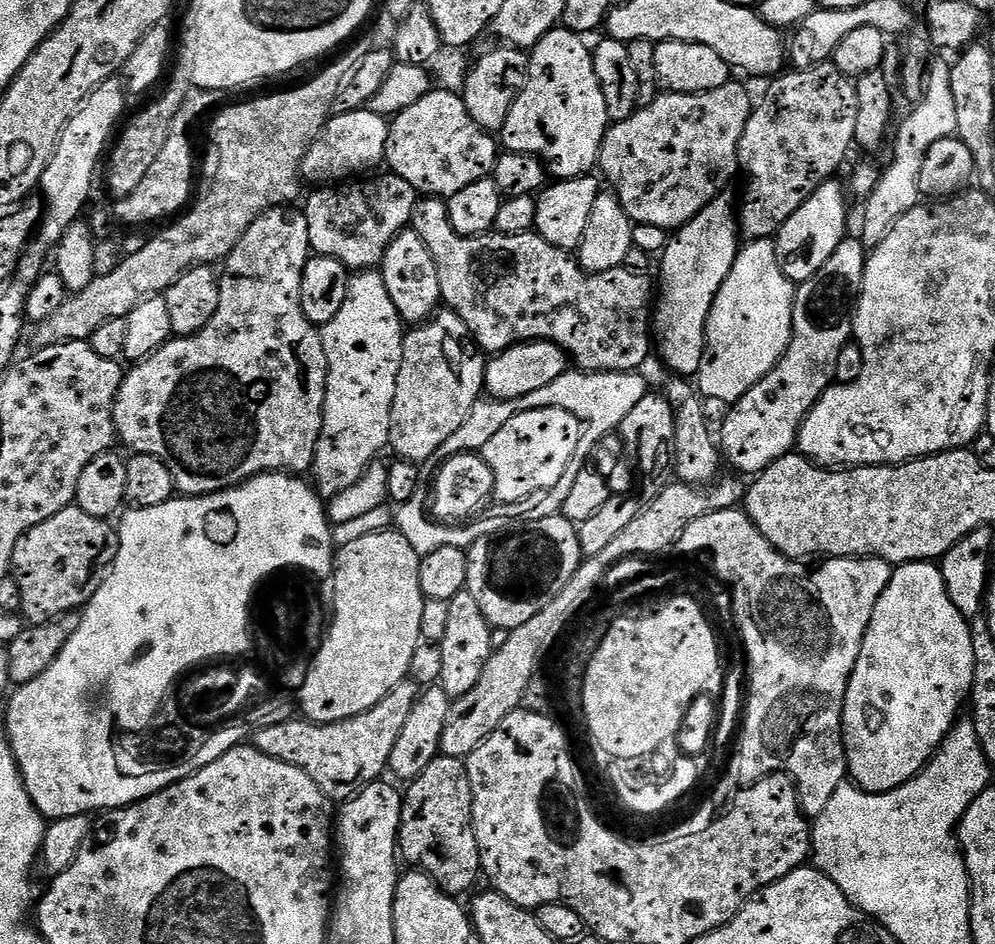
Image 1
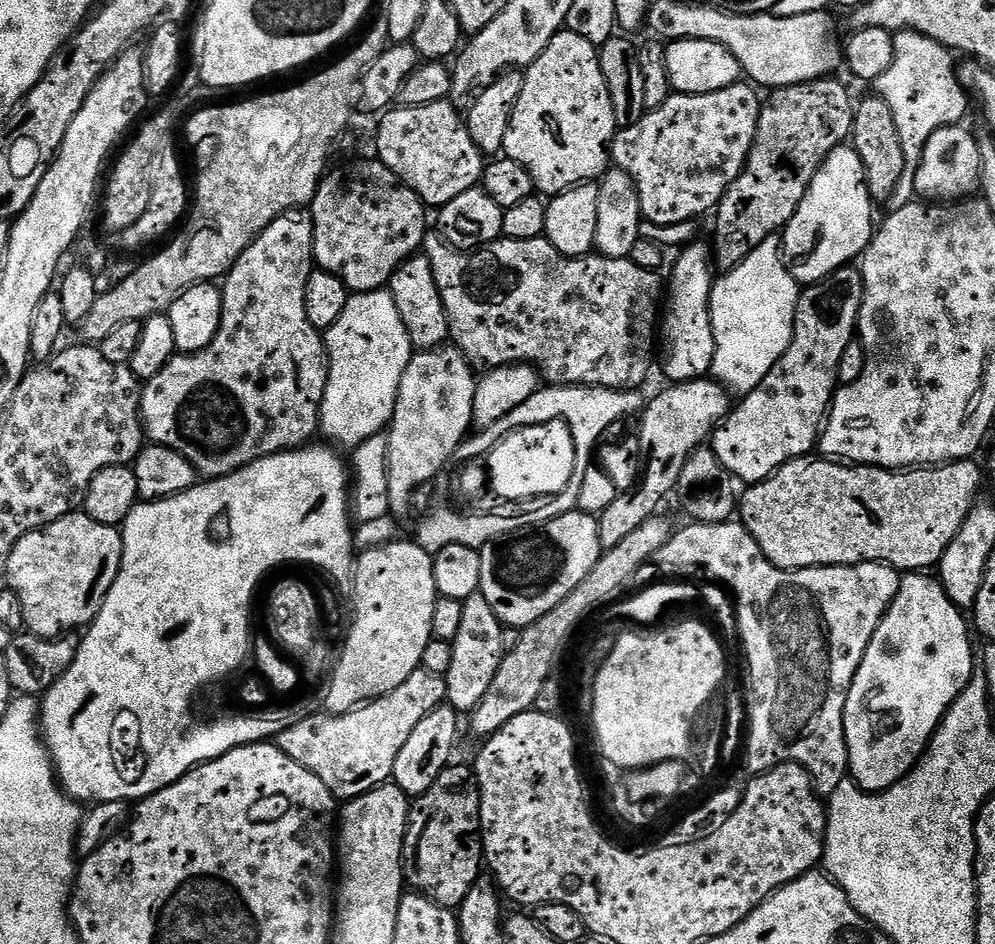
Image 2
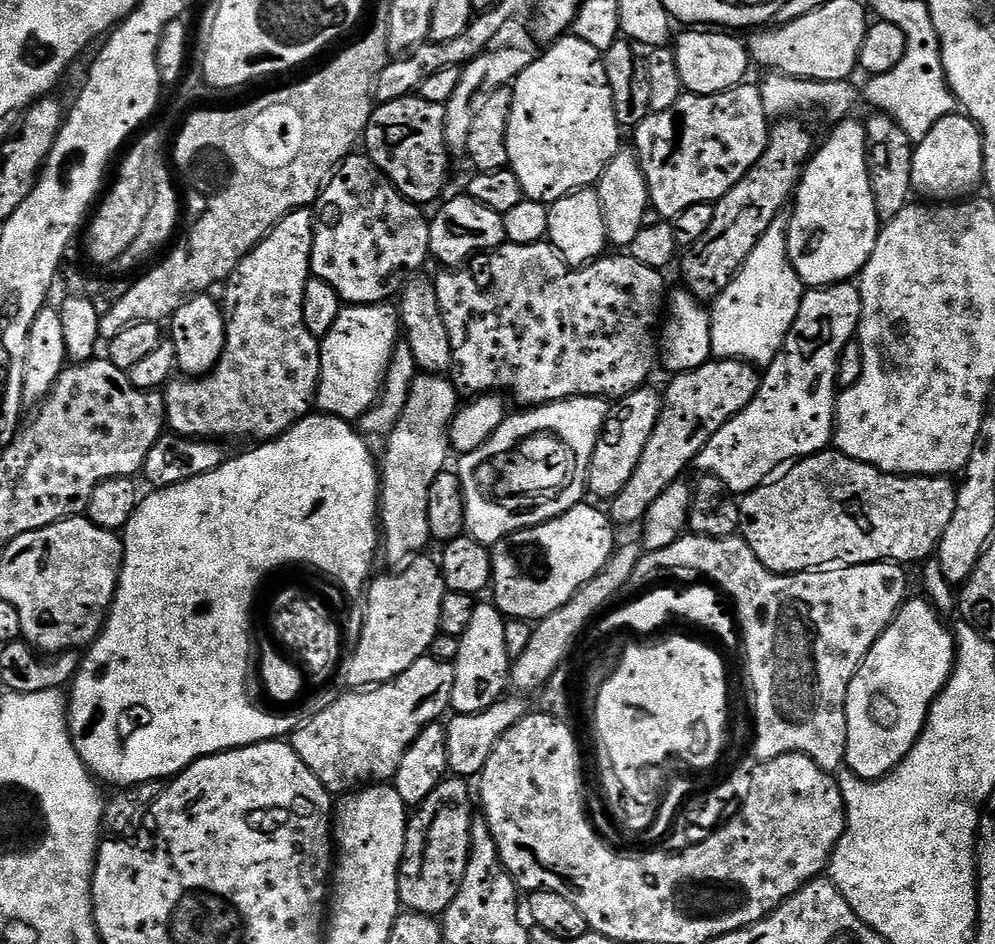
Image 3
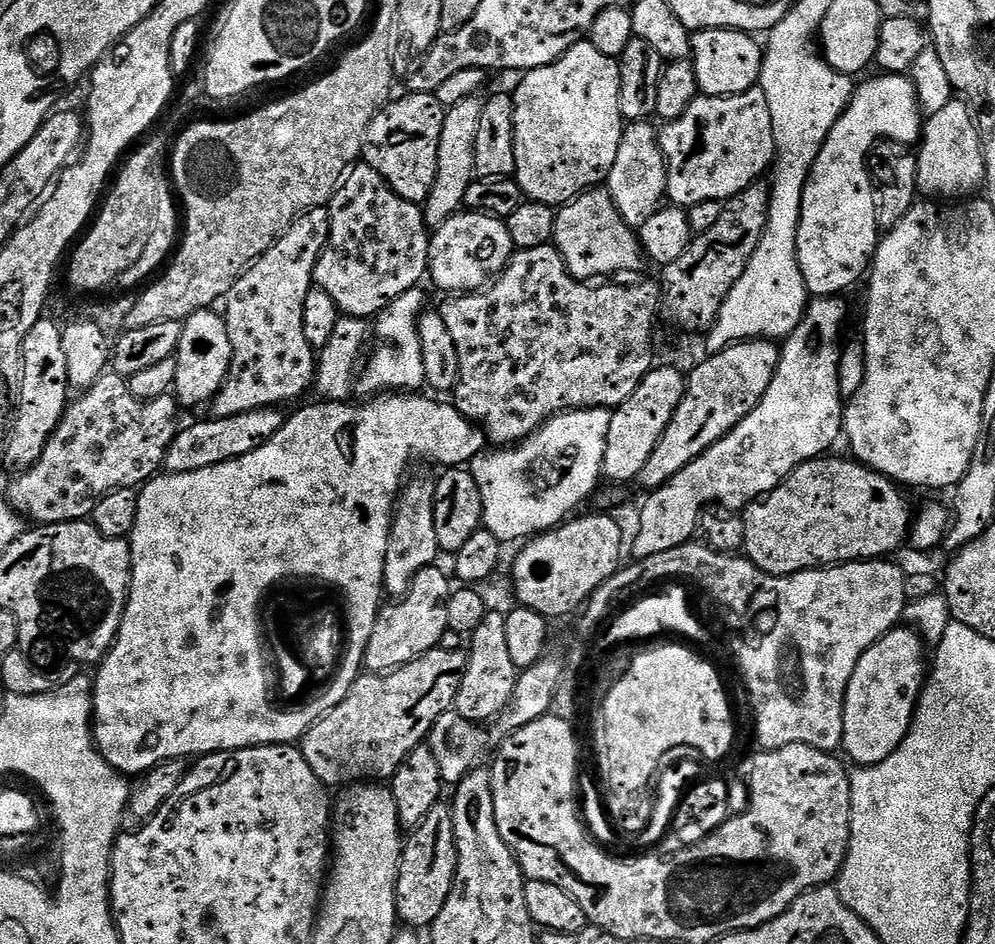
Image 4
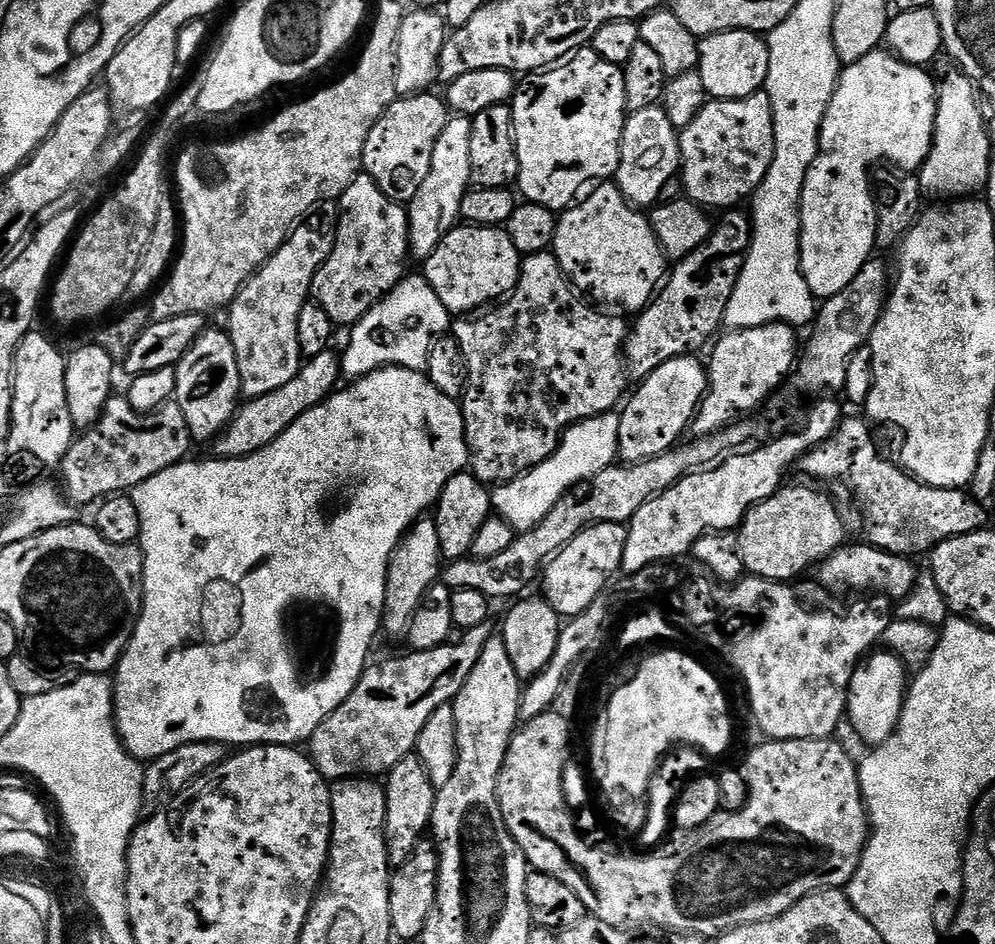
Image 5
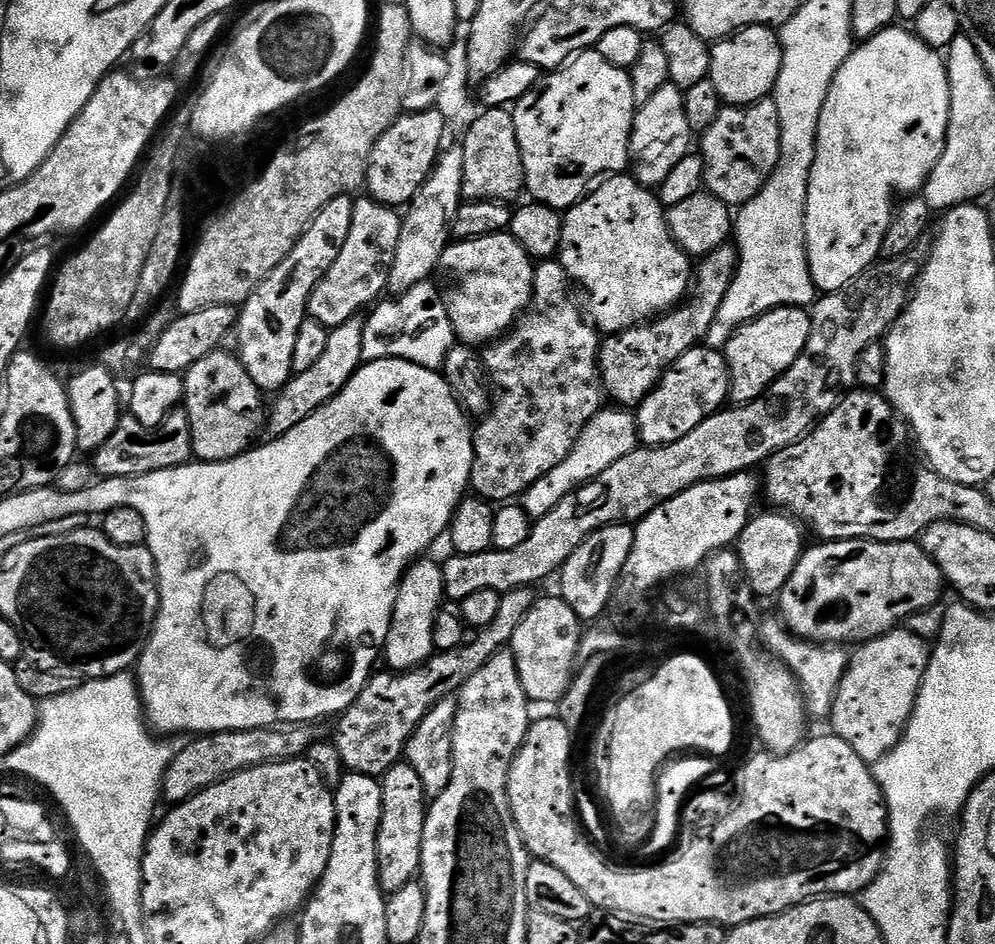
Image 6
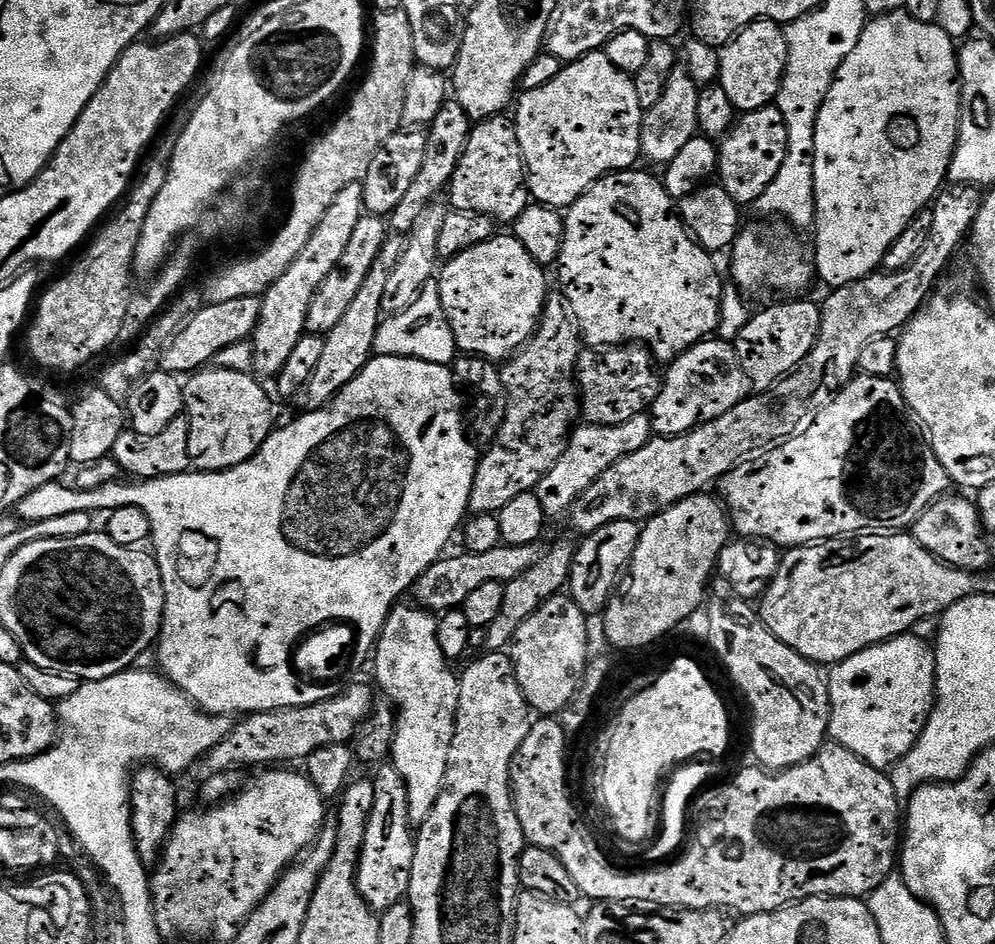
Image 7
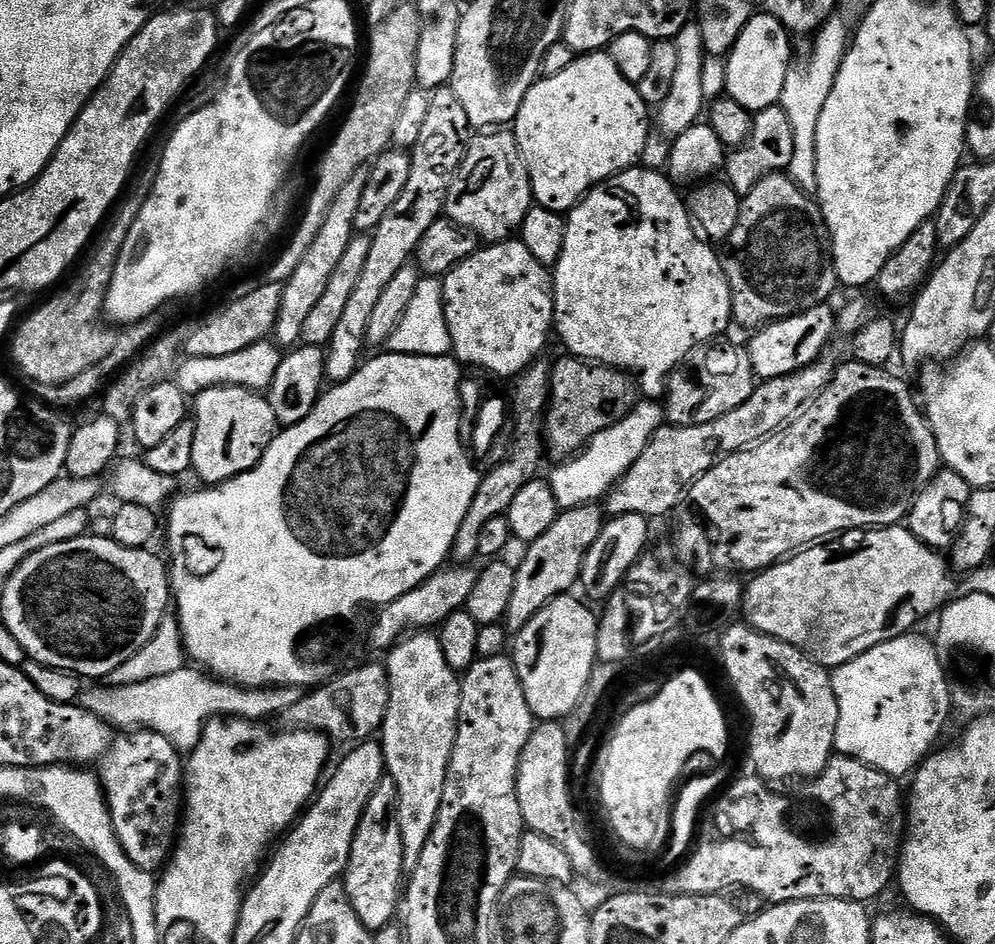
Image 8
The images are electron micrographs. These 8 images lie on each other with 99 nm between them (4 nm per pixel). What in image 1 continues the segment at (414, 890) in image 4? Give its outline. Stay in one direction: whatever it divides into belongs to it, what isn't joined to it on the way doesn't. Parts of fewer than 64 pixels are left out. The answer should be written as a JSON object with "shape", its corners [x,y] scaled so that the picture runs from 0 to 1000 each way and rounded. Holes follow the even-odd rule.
{"shape":[[[441,800],[428,811],[419,826],[408,835],[402,872],[401,901],[418,907],[421,918],[451,949],[473,946],[478,931],[483,931],[482,897],[474,873],[474,834],[470,810],[463,802]]]}

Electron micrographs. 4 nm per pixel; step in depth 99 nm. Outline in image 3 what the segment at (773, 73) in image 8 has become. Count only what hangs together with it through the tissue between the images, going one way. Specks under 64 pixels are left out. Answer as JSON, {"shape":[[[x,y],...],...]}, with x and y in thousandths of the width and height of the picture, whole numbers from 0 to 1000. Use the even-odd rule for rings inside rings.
{"shape":[[[687,32],[677,42],[679,69],[687,87],[688,99],[713,102],[740,93],[749,88],[748,81],[754,73],[754,60],[749,43],[739,42],[739,37],[728,32]]]}

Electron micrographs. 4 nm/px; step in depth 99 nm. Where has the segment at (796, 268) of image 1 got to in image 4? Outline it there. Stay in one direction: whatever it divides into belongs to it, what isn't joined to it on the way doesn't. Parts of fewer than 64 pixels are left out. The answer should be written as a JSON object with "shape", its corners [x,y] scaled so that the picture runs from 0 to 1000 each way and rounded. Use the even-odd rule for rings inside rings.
{"shape":[[[880,78],[877,85],[861,92],[856,99],[852,115],[842,125],[838,138],[830,146],[826,159],[816,177],[810,201],[806,206],[806,227],[802,239],[802,278],[806,294],[817,315],[848,311],[855,301],[864,297],[864,291],[873,287],[882,257],[880,235],[881,204],[876,203],[876,191],[872,188],[872,160],[880,148],[897,148],[901,153],[920,154],[927,144],[927,115],[921,93],[909,78]]]}

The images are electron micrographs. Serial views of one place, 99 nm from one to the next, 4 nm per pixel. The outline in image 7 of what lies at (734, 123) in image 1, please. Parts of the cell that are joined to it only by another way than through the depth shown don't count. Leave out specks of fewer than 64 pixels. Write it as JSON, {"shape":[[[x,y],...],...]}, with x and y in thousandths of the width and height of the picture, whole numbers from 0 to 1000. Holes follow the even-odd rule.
{"shape":[[[774,109],[768,114],[747,120],[723,149],[722,160],[722,195],[743,218],[759,217],[770,197],[778,193],[782,180],[786,180],[786,172],[792,162],[790,125],[786,125],[786,117],[779,109]]]}

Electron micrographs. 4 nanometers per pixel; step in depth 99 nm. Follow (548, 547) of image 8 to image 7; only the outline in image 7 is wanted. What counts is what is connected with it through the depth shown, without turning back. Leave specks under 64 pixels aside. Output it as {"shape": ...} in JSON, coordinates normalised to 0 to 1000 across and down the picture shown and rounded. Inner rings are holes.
{"shape":[[[567,572],[564,576],[557,577],[552,585],[550,582],[544,588],[541,596],[533,604],[521,608],[521,612],[517,612],[507,620],[505,646],[501,646],[501,655],[496,655],[496,659],[492,659],[489,666],[491,688],[510,688],[521,672],[521,663],[525,663],[525,659],[529,659],[529,655],[533,655],[541,644],[547,641],[555,631],[560,630],[570,620],[571,612],[575,608],[576,588],[577,576]]]}

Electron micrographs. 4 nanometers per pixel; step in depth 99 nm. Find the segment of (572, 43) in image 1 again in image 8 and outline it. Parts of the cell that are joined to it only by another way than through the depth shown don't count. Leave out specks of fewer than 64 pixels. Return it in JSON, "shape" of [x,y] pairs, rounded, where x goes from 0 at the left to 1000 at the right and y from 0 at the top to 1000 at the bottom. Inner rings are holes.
{"shape":[[[610,54],[580,58],[579,64],[573,70],[569,70],[569,74],[565,74],[565,78],[547,81],[540,85],[539,90],[529,100],[529,104],[525,108],[525,117],[521,117],[517,128],[517,143],[523,156],[525,167],[529,172],[529,180],[533,184],[536,213],[549,222],[570,227],[606,191],[611,191],[619,183],[628,182],[630,178],[636,177],[644,168],[646,156],[649,155],[650,144],[653,141],[651,119],[653,119],[652,111],[648,110],[644,104],[642,92],[634,89],[625,78],[625,74],[621,74],[621,70],[617,70],[617,61],[612,59]]]}

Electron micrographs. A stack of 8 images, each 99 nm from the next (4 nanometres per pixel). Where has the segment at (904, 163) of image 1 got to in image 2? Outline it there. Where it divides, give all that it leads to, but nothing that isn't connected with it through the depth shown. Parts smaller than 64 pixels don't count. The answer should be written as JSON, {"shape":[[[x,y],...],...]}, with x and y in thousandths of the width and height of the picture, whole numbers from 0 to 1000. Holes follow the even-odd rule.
{"shape":[[[910,32],[896,39],[898,66],[894,74],[878,87],[879,101],[885,102],[898,121],[898,133],[903,133],[903,146],[907,146],[907,167],[911,167],[907,188],[892,213],[895,224],[905,222],[920,211],[921,186],[931,150],[935,142],[945,136],[955,136],[966,130],[973,119],[974,99],[965,90],[962,69],[957,69],[958,56],[943,44],[931,40],[926,34]]]}

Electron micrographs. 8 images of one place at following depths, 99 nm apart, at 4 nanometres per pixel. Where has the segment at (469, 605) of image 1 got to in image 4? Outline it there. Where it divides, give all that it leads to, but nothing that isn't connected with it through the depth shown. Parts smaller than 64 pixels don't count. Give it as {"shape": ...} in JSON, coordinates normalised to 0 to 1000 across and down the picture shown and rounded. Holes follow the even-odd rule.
{"shape":[[[492,646],[488,655],[484,655],[480,667],[474,669],[469,693],[470,709],[466,711],[456,752],[469,763],[497,764],[513,744],[513,735],[517,735],[521,715],[517,700],[513,697],[513,683],[509,681],[509,651],[506,647]]]}

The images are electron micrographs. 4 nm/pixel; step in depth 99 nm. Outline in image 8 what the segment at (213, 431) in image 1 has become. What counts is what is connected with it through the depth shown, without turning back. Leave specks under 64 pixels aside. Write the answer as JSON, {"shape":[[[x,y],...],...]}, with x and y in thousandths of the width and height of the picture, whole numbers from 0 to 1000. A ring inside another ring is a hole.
{"shape":[[[363,180],[356,184],[356,189],[352,189],[352,193],[348,193],[348,197],[344,197],[340,210],[336,210],[336,218],[332,218],[332,227],[328,227],[328,235],[324,235],[324,244],[320,244],[320,252],[312,256],[312,265],[308,265],[304,278],[299,278],[299,286],[295,286],[295,290],[291,290],[291,294],[285,298],[283,324],[279,328],[275,353],[276,363],[282,370],[289,371],[303,363],[304,344],[316,329],[317,322],[323,318],[324,310],[328,308],[328,302],[332,300],[332,293],[340,283],[348,261],[352,261],[354,251],[359,249],[356,231],[360,228],[360,217],[368,201],[369,192],[370,182]]]}

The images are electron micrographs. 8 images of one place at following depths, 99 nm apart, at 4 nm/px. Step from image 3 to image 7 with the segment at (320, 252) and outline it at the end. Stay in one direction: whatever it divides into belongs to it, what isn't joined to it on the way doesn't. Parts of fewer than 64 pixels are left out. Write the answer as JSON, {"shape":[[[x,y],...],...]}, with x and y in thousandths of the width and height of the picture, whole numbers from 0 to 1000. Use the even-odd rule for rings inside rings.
{"shape":[[[366,228],[360,231],[360,240],[356,243],[352,257],[348,260],[348,265],[344,269],[344,274],[340,282],[320,303],[320,311],[312,319],[312,328],[308,328],[308,349],[314,354],[328,354],[340,345],[340,340],[348,334],[350,325],[356,321],[356,316],[360,313],[360,306],[364,304],[364,299],[372,291],[372,286],[376,286],[376,278],[380,278],[382,266],[386,264],[386,258],[392,252],[392,242],[385,229]]]}

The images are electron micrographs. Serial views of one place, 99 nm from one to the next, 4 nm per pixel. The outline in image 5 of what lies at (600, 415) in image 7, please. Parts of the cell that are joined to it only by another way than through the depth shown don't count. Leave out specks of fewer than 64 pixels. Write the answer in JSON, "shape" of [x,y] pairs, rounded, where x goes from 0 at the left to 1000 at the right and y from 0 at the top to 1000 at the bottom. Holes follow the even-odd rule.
{"shape":[[[748,222],[729,224],[724,238],[722,235],[717,240],[708,258],[678,276],[679,285],[670,289],[655,321],[642,332],[643,340],[634,346],[629,361],[629,381],[637,394],[639,389],[640,399],[657,396],[665,383],[703,374],[703,369],[711,370],[728,347],[730,324],[734,311],[738,311],[738,303],[742,303],[756,258],[756,234],[751,224],[744,224]]]}

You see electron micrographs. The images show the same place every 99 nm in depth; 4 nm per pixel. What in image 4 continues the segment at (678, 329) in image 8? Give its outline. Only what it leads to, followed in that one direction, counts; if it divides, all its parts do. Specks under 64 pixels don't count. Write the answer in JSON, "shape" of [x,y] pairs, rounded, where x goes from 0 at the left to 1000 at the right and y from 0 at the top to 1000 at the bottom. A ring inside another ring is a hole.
{"shape":[[[607,197],[583,204],[560,224],[557,262],[567,274],[572,290],[588,299],[596,294],[615,294],[618,288],[639,288],[649,279],[642,249],[631,240],[625,227],[621,227]]]}

